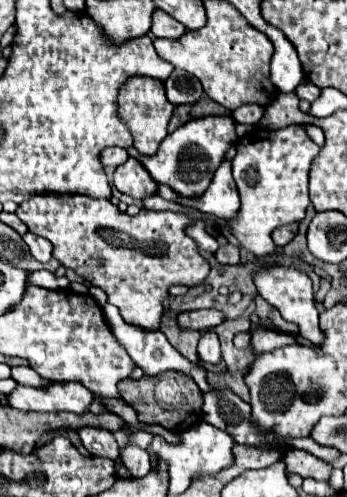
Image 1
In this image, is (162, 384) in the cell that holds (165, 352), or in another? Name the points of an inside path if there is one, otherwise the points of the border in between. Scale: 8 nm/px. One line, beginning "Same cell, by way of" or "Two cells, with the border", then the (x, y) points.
Two cells, with the border (144, 376), (156, 377), (168, 370), (180, 371), (190, 375), (202, 392)

